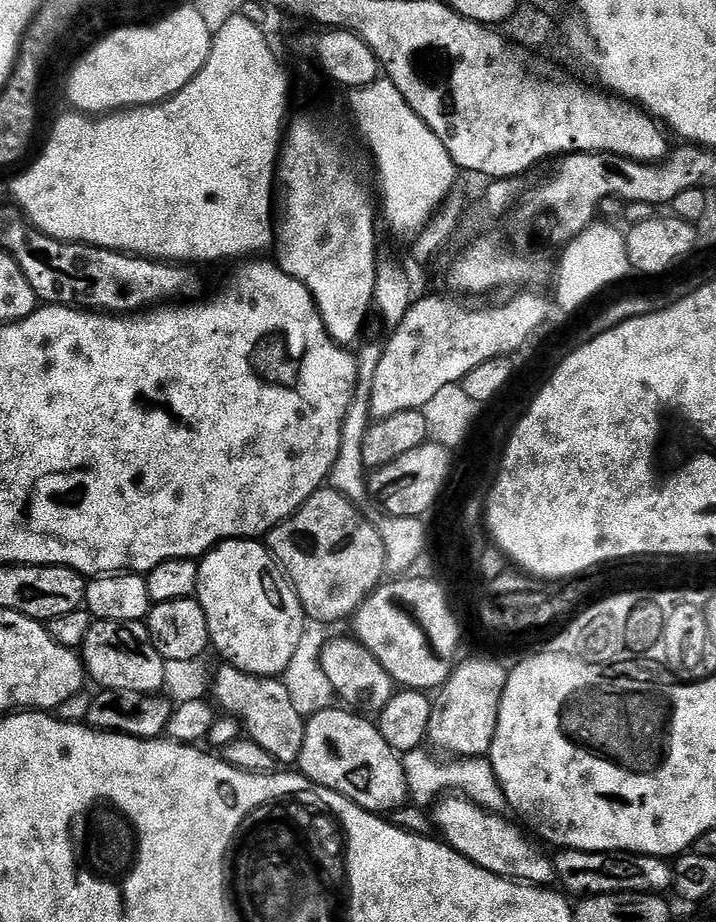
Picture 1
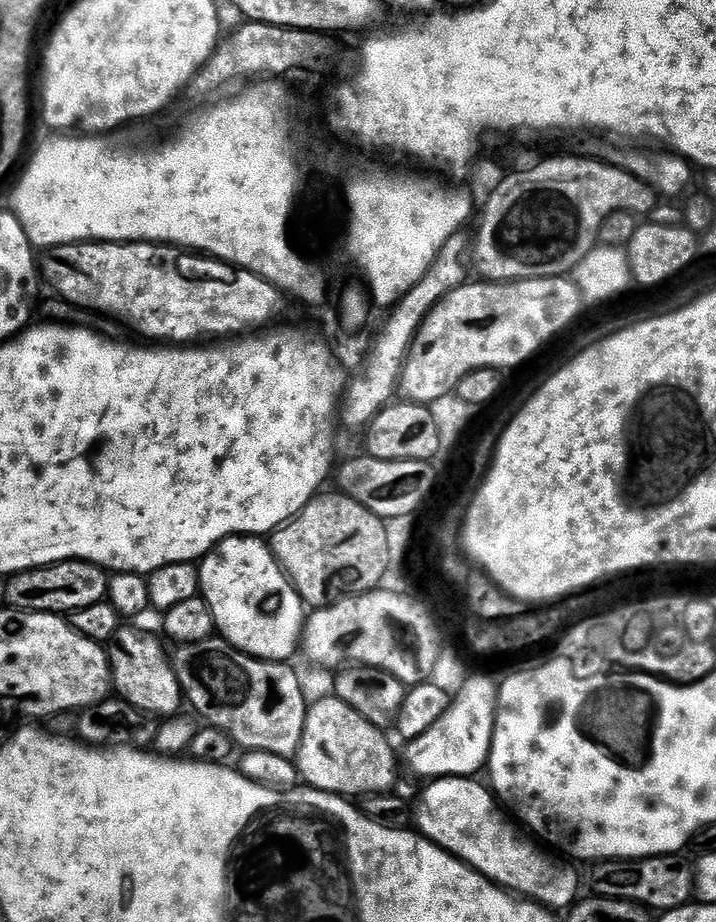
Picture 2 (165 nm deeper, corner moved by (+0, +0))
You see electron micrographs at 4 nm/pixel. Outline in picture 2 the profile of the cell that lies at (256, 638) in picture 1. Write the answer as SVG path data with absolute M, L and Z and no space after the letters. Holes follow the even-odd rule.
M228 536L199 563L201 597L210 606L217 633L242 653L285 663L299 649L306 606L289 582L271 547L259 537Z

